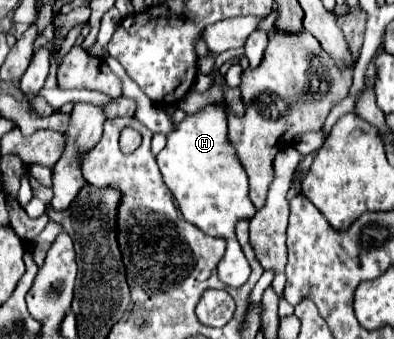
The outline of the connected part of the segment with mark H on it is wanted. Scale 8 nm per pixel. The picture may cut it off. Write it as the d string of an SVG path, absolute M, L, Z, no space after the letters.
M211 105L201 113L187 115L167 135L167 145L157 155L157 163L185 221L191 221L205 235L225 239L225 254L217 266L219 279L229 287L241 287L249 278L251 268L235 237L235 223L243 217L251 219L257 209L247 195L247 175L227 139L225 109Z

